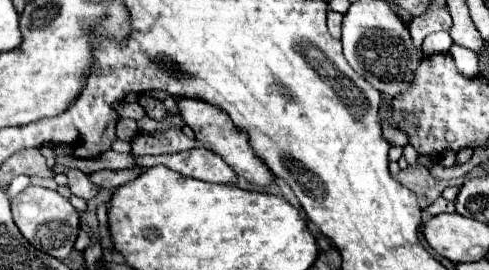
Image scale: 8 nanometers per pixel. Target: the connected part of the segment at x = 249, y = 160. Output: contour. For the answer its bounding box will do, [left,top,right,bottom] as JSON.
[177,99,275,185]

